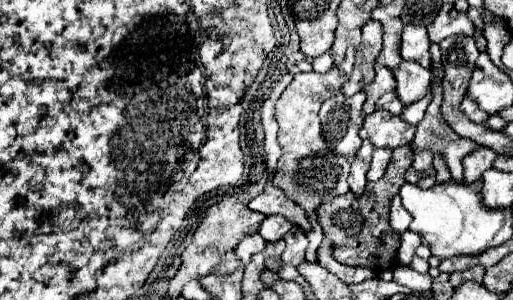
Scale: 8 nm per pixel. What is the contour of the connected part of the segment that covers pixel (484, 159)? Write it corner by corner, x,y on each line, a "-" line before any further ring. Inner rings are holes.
477,148
471,154
467,154
463,158
463,168
465,168
465,182
473,184
481,178
481,174
485,170
489,170
493,166
493,160
497,158
497,154
491,148

